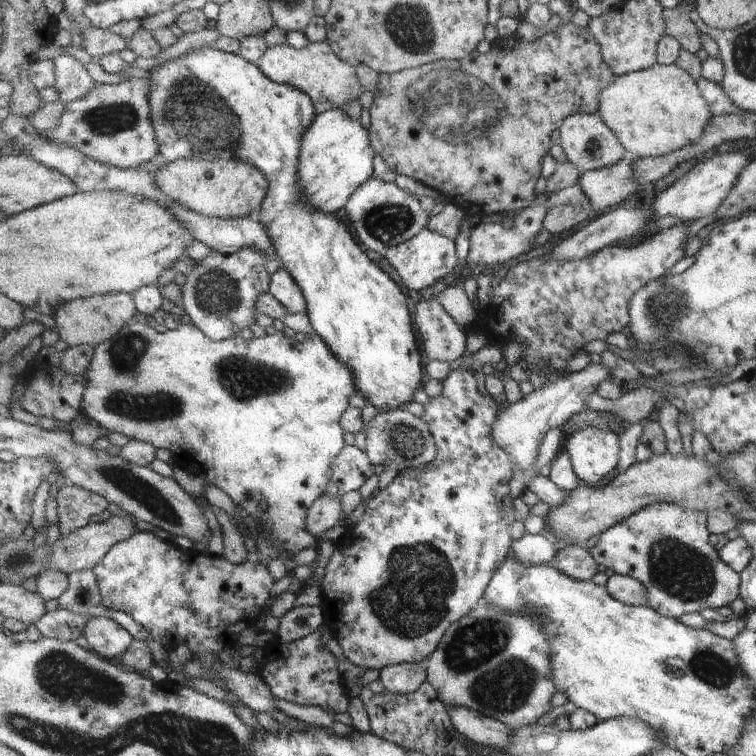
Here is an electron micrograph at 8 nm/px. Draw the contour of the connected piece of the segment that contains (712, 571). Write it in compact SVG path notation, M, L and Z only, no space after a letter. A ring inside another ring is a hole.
M658 503L602 532L598 535L599 540L595 546L589 548L589 552L598 564L603 564L614 573L636 578L646 586L647 606L656 609L664 617L676 619L688 613L701 612L705 608L717 610L721 606L729 606L738 597L740 578L721 558L717 558L713 548L707 544L709 532L706 528L706 516L702 511L689 511L677 505Z

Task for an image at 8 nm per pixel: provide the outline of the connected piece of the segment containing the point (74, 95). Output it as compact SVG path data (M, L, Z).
M59 55L55 60L55 88L63 102L71 103L86 98L97 86L95 78L79 60L70 55Z

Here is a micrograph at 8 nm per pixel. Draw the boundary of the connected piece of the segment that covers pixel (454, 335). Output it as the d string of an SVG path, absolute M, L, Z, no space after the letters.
M436 298L416 306L414 320L427 360L453 362L468 354L467 332Z

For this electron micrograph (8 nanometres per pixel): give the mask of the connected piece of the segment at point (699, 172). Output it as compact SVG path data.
M717 152L715 156L711 156L708 160L695 164L686 175L663 191L663 194L655 202L655 210L659 212L659 216L676 216L682 222L689 224L699 220L699 218L716 215L717 211L719 211L719 206L724 203L725 198L732 191L734 181L737 179L739 172L745 167L745 164L748 164L749 160L746 156L749 156L749 154L743 155L739 152L723 152L723 154L719 154Z

